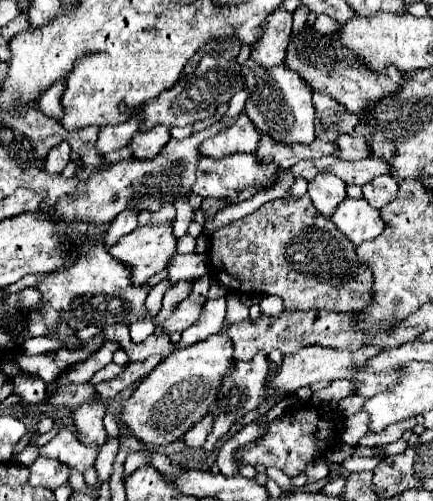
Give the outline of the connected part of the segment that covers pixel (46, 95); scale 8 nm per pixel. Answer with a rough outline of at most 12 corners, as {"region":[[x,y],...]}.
{"region":[[66,79],[56,81],[32,105],[52,119],[62,119],[60,97]]}

